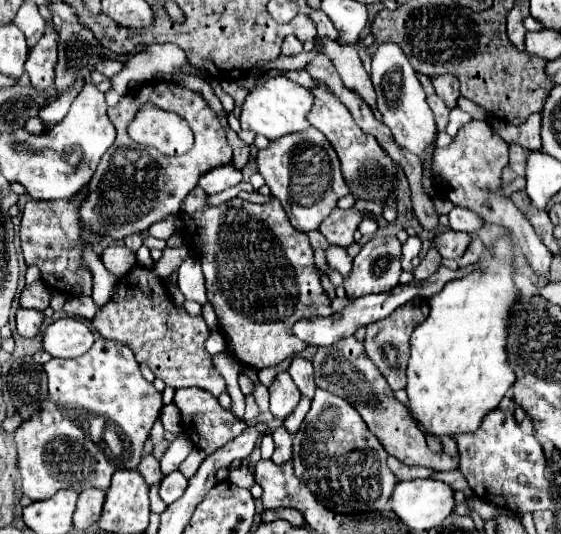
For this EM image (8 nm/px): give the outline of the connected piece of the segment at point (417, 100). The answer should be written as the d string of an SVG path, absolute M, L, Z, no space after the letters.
M384 43L372 57L372 83L376 89L376 109L382 113L382 121L390 127L394 141L406 151L420 157L424 169L430 173L432 157L436 147L436 121L434 113L426 103L426 93L412 69L408 57L396 43Z

